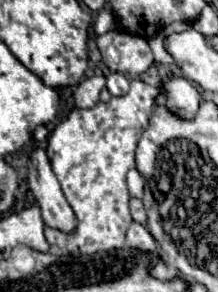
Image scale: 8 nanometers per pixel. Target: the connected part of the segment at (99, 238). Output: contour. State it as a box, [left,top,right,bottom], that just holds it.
[46,77,202,256]

